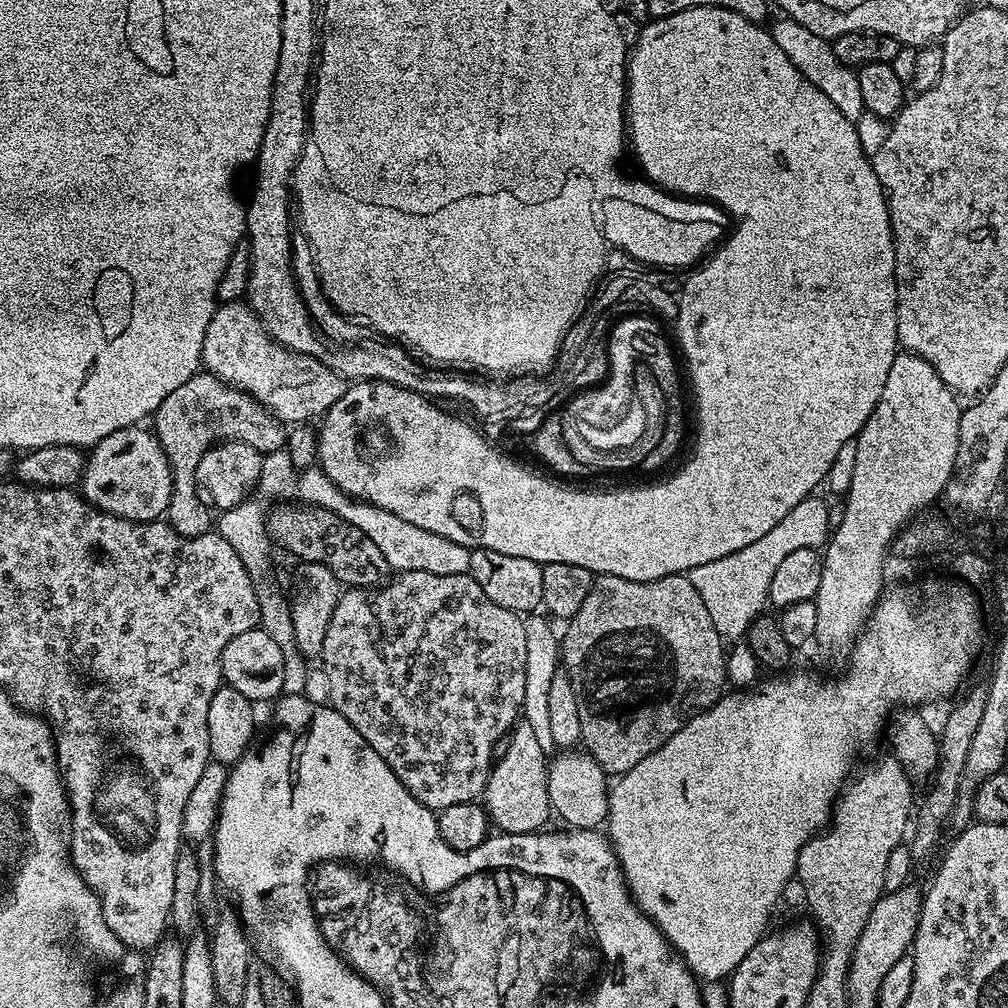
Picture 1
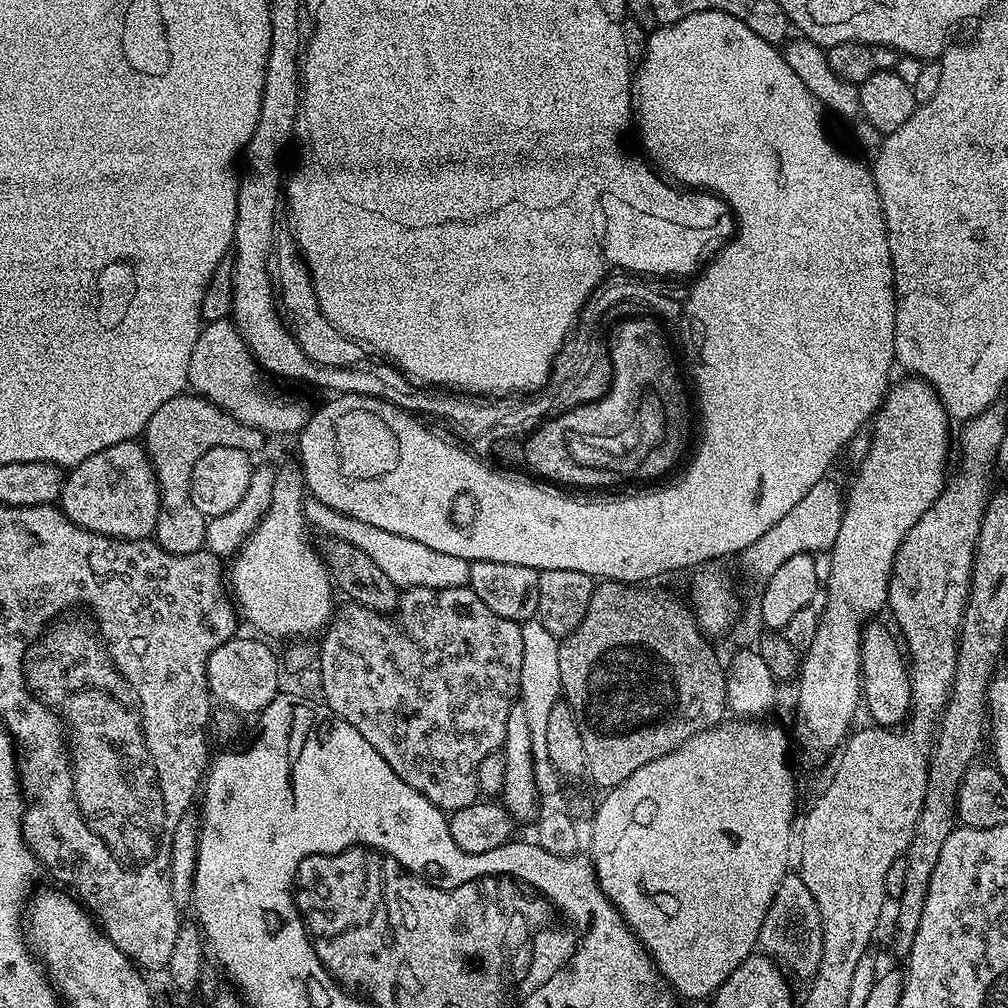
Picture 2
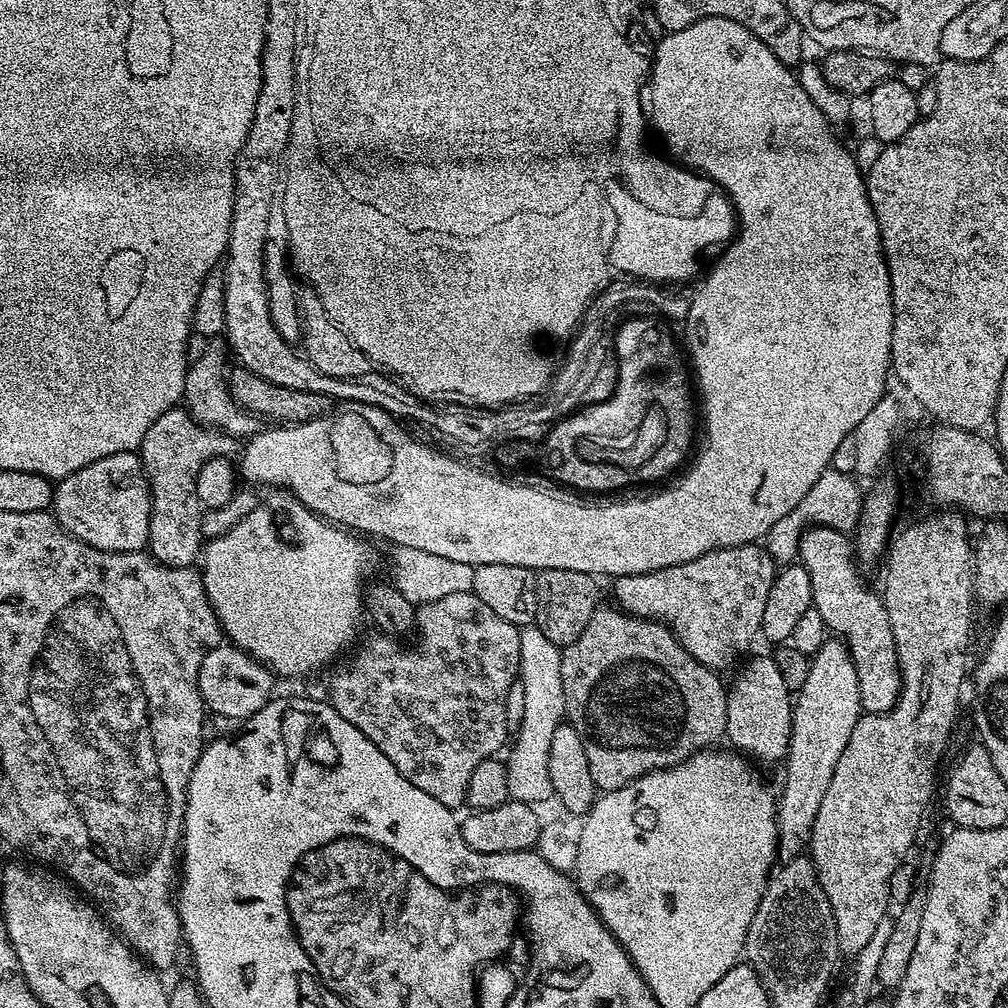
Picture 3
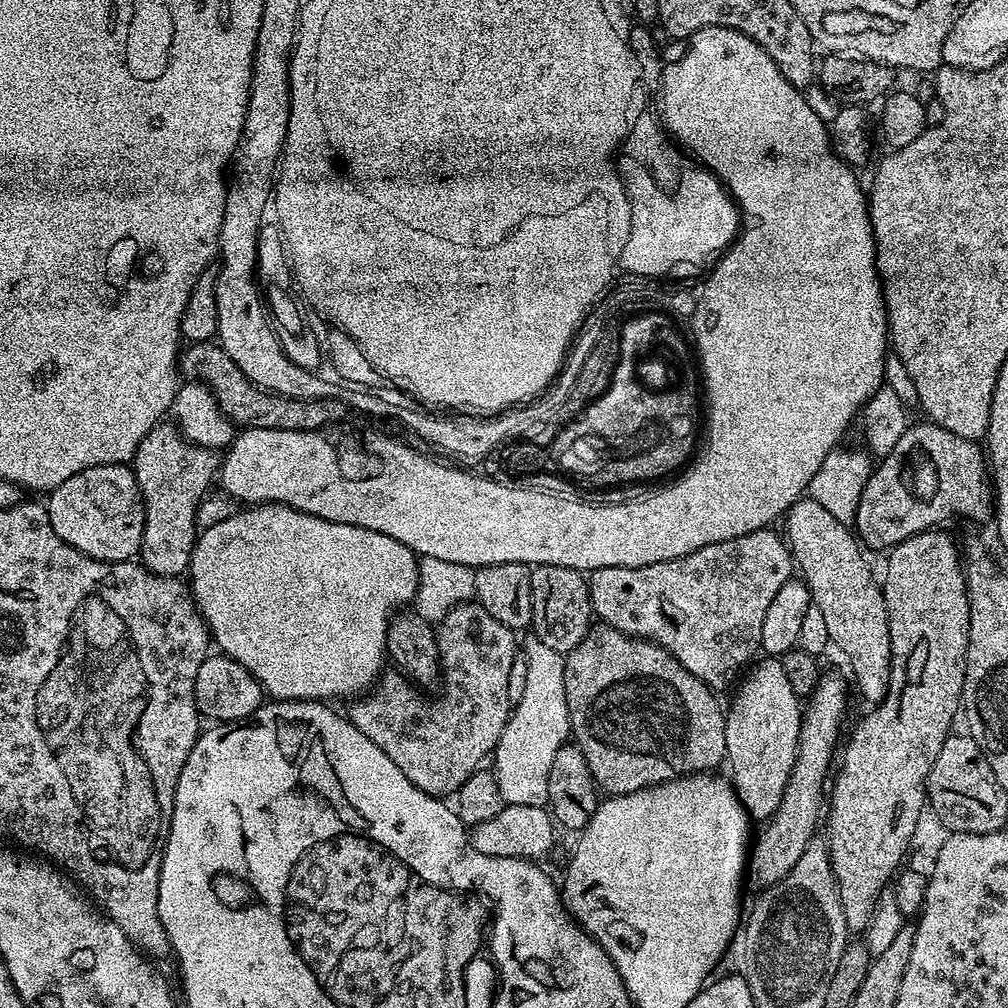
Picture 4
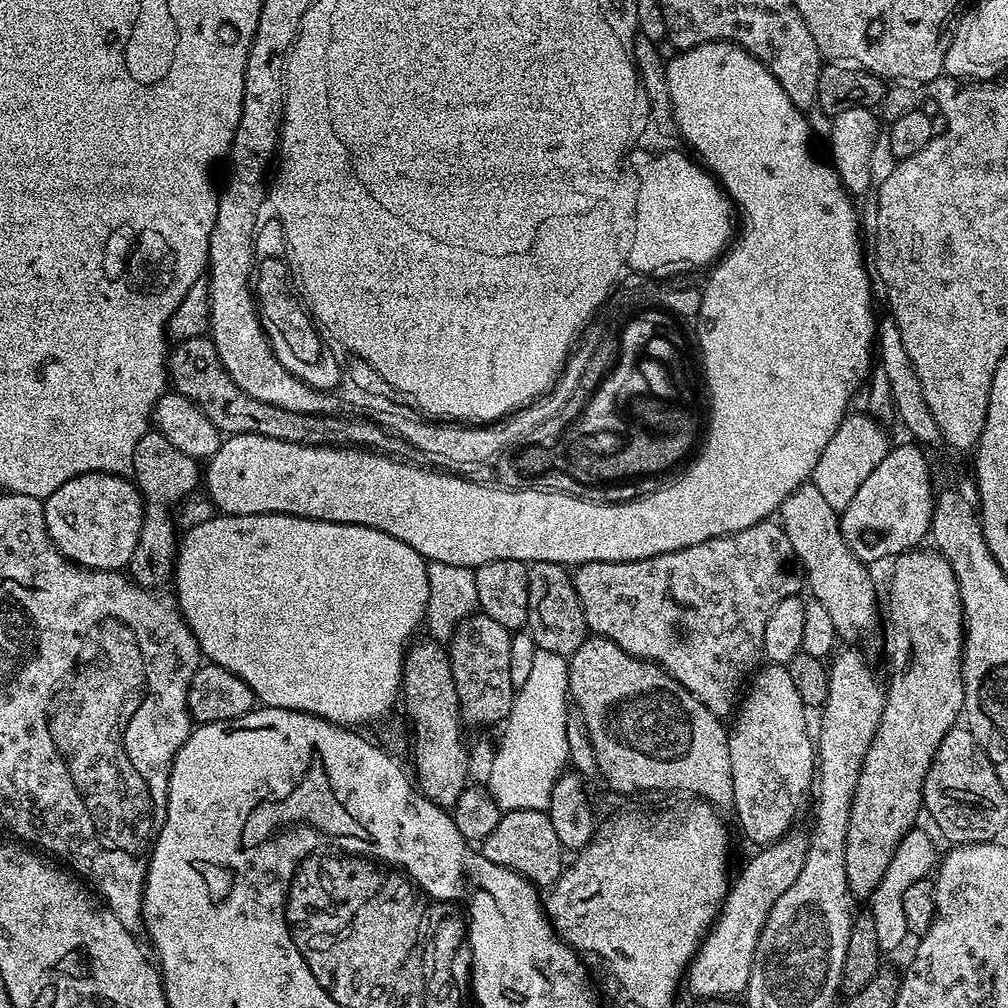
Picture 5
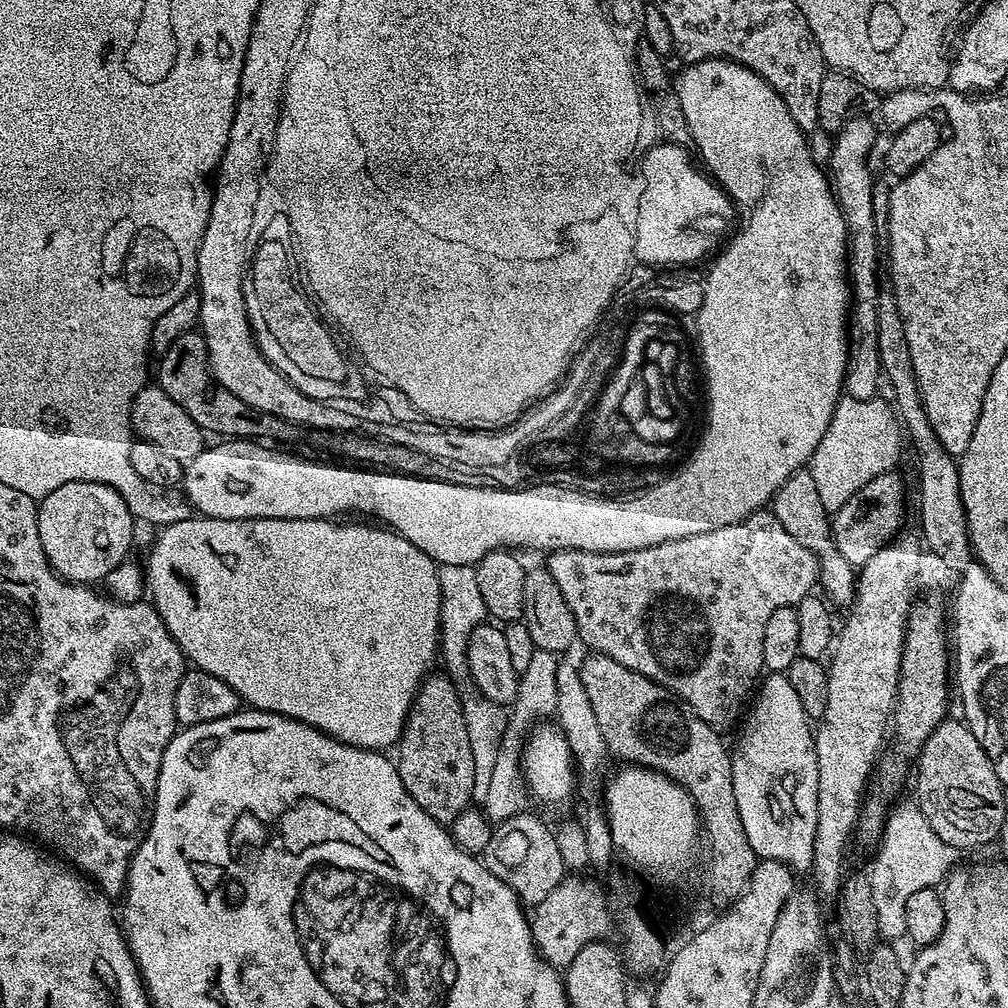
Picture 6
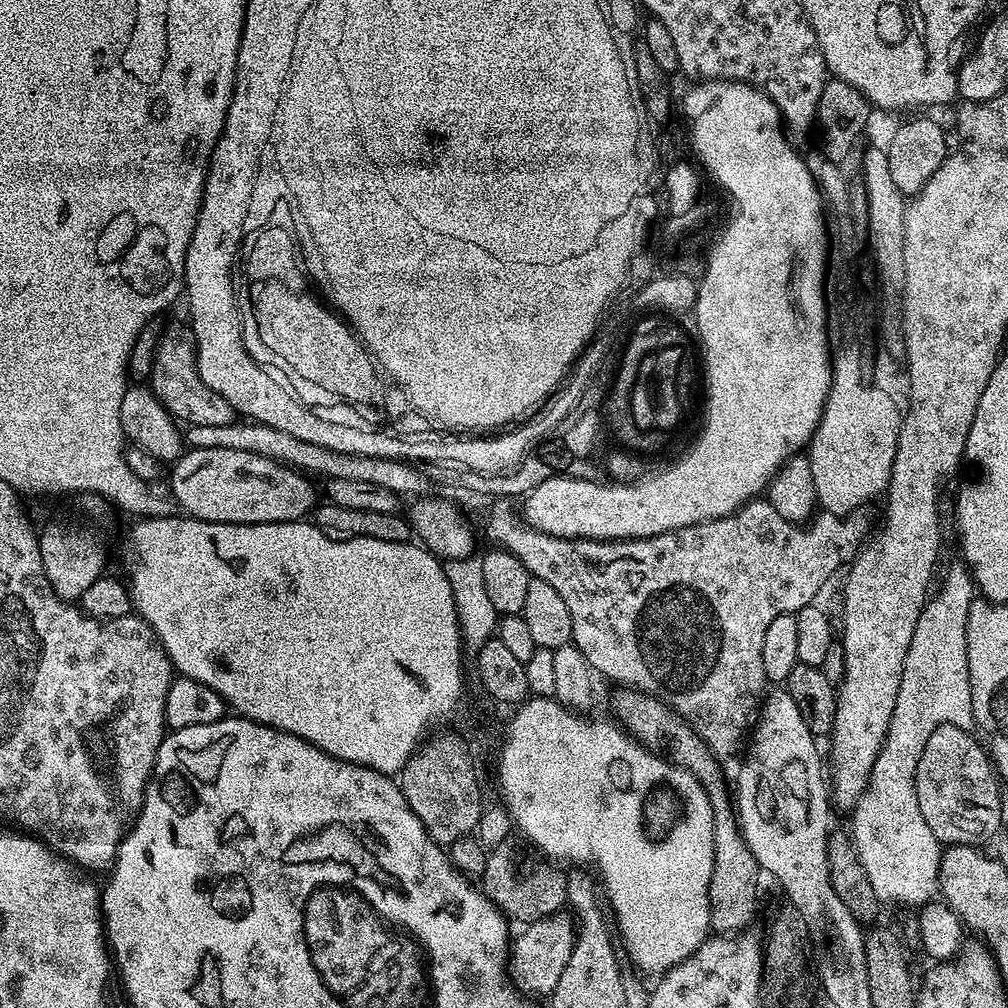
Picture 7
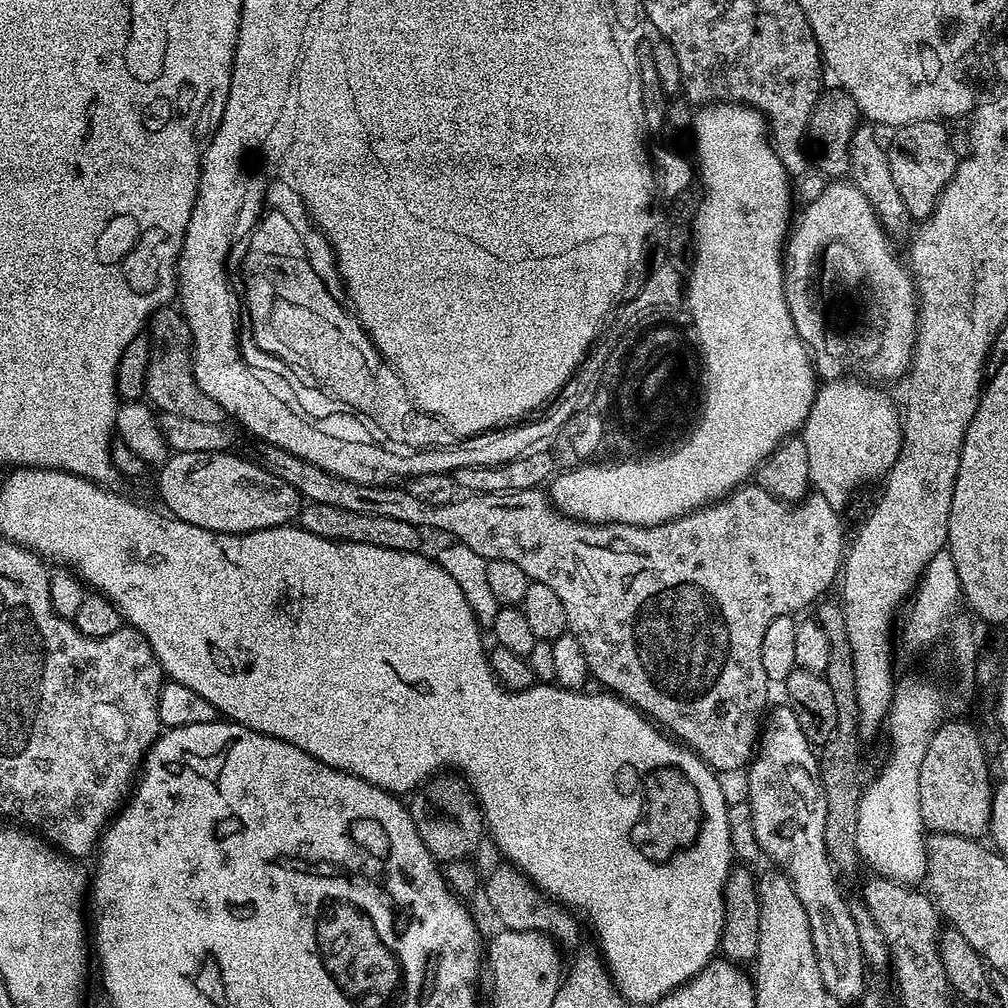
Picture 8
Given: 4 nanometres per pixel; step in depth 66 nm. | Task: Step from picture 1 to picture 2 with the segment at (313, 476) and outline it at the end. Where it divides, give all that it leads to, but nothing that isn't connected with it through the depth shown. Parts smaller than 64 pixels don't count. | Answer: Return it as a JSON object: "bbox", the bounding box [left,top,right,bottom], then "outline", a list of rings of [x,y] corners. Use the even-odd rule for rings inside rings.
{"bbox":[304,499,470,590],"outline":[[[305,499],[304,514],[313,529],[321,528],[322,531],[329,532],[332,538],[344,540],[366,553],[382,569],[382,574],[386,574],[386,578],[390,578],[390,582],[401,590],[463,588],[470,578],[469,561],[454,558],[454,554],[430,550],[430,546],[422,546],[422,542],[414,542],[410,538],[404,538],[402,534],[390,534],[390,530],[375,528],[358,518],[334,510],[320,499]]]}

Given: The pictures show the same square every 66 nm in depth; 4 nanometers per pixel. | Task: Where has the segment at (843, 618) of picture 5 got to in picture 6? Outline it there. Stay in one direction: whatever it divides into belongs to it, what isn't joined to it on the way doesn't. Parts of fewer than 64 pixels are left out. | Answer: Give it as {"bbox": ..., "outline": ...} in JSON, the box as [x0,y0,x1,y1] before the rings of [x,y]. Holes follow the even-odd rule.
{"bbox":[770,470,858,605],"outline":[[[801,470],[794,473],[772,497],[770,511],[778,518],[778,522],[782,522],[782,527],[793,538],[798,538],[798,542],[802,542],[802,546],[806,546],[806,550],[810,550],[816,555],[816,560],[820,564],[818,584],[821,589],[824,587],[823,595],[833,605],[851,605],[852,599],[856,597],[858,572],[833,539],[834,524],[822,502],[822,494],[818,494],[818,485],[814,482],[811,471]]]}

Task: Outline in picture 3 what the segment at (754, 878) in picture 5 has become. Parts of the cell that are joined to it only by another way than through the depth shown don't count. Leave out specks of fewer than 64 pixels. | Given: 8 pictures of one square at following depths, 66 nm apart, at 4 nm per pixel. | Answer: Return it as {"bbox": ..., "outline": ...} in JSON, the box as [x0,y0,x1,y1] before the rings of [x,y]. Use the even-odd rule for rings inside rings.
{"bbox":[776,638,860,862],"outline":[[[829,638],[809,659],[810,674],[798,689],[792,706],[792,729],[789,734],[784,766],[784,789],[779,789],[776,805],[776,850],[781,861],[787,862],[807,849],[814,830],[814,818],[822,807],[822,798],[830,790],[834,766],[850,742],[850,730],[859,722],[860,687],[858,670],[843,639]]]}

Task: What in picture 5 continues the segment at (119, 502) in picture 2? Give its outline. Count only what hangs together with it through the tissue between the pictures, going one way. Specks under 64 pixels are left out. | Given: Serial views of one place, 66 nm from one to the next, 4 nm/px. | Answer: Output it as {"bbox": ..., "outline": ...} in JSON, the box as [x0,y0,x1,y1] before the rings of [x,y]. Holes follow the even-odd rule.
{"bbox":[44,472,144,572],"outline":[[[91,472],[62,482],[44,501],[46,530],[68,560],[103,572],[127,569],[144,521],[144,498],[128,476]]]}

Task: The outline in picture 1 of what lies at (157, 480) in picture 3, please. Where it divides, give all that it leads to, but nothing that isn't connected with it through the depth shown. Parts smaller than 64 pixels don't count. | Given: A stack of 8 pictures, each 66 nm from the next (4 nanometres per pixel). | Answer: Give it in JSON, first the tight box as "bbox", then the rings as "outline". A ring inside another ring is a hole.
{"bbox":[154,371,286,536],"outline":[[[201,371],[195,376],[191,376],[178,390],[173,390],[158,406],[154,414],[154,431],[166,458],[170,462],[172,471],[172,505],[168,507],[166,513],[166,523],[174,529],[180,536],[201,536],[206,534],[214,524],[213,517],[210,518],[210,509],[206,505],[200,504],[197,494],[195,494],[195,468],[199,459],[205,451],[221,441],[236,441],[252,446],[254,450],[265,452],[278,452],[286,444],[286,428],[283,423],[276,419],[263,405],[253,400],[247,393],[241,392],[237,388],[227,386],[223,381],[213,376],[208,371]]]}

